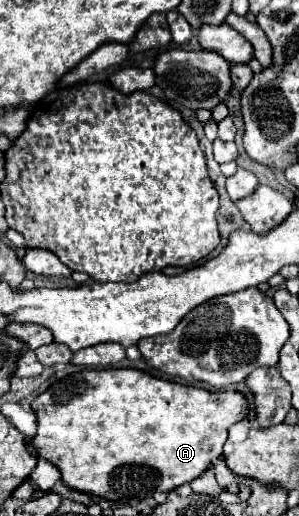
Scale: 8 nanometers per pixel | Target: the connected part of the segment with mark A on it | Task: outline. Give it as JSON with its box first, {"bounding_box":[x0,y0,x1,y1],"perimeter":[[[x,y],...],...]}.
{"bounding_box":[31,368,249,500],"perimeter":[[[87,368],[87,370],[75,372],[63,380],[57,380],[55,384],[51,384],[43,394],[39,394],[33,400],[31,408],[37,414],[37,436],[31,444],[35,446],[39,456],[47,458],[49,462],[53,462],[59,468],[63,484],[67,484],[75,490],[81,490],[89,496],[101,496],[107,500],[131,500],[131,498],[145,498],[145,496],[151,496],[155,492],[171,492],[177,486],[199,478],[211,466],[211,462],[223,454],[223,444],[227,442],[227,436],[229,436],[227,430],[233,424],[241,422],[249,414],[249,400],[243,392],[207,390],[207,388],[199,388],[199,386],[185,386],[185,384],[155,378],[155,376],[151,376],[143,370],[137,370],[137,368],[105,368],[105,370]]]}

